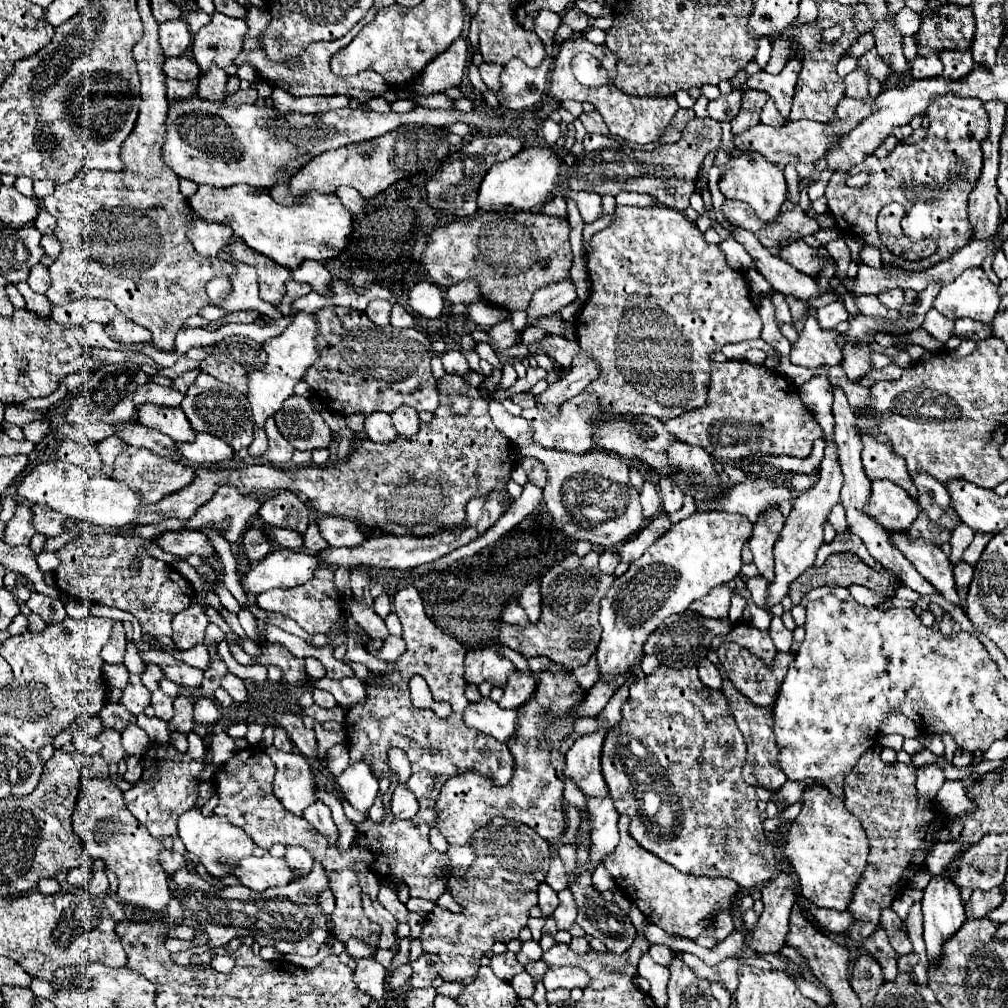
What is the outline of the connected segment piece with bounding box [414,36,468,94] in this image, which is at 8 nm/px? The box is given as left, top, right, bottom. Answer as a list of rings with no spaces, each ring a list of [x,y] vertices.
[[[458,36],[448,50],[438,54],[422,72],[422,84],[414,86],[416,94],[434,94],[458,86],[468,64],[468,40]]]

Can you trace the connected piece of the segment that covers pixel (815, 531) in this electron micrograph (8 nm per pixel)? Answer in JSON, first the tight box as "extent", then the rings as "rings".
{"extent":[764,440,842,610],"rings":[[[826,440],[826,454],[822,458],[822,468],[820,468],[820,478],[818,482],[806,490],[804,494],[794,498],[794,508],[790,516],[784,522],[784,528],[780,532],[780,538],[774,546],[774,562],[776,562],[776,576],[774,582],[768,586],[768,598],[764,602],[764,608],[770,610],[772,606],[780,604],[782,598],[788,594],[788,586],[806,570],[814,564],[818,548],[824,544],[822,540],[822,524],[834,504],[840,502],[840,488],[842,488],[842,472],[838,466],[838,456],[836,456],[836,446],[832,440]]]}

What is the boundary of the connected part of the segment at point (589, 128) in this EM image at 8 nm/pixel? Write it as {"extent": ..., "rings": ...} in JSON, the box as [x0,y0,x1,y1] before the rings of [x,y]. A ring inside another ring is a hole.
{"extent":[580,110,610,137],"rings":[[[594,110],[594,112],[590,112],[590,114],[582,114],[580,116],[580,122],[584,124],[584,128],[586,128],[586,132],[592,132],[592,134],[602,134],[602,136],[610,137],[610,130],[608,130],[608,126],[604,124],[604,120],[602,120],[602,116]]]}

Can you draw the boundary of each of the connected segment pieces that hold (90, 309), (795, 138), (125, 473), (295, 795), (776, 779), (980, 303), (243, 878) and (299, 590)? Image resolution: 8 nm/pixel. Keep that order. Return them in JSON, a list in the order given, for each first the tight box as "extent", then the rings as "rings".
[{"extent":[50,300,150,346],"rings":[[[74,300],[66,304],[52,304],[50,318],[58,324],[86,324],[100,322],[108,336],[114,342],[132,346],[132,344],[148,344],[150,332],[136,322],[128,320],[110,300]]]},{"extent":[734,120,838,168],"rings":[[[796,120],[796,122],[788,122],[782,128],[772,128],[766,124],[758,124],[742,134],[734,134],[734,146],[740,152],[760,152],[766,160],[778,164],[780,168],[784,168],[788,162],[790,164],[798,164],[798,162],[816,162],[820,158],[826,156],[826,150],[832,142],[836,142],[838,136],[832,134],[828,124],[820,124],[820,122],[812,122],[812,120]]]},{"extent":[112,446,194,504],"rings":[[[130,446],[126,452],[122,452],[116,458],[112,478],[118,480],[118,482],[126,482],[130,486],[130,490],[134,490],[138,494],[142,504],[156,504],[156,502],[162,500],[162,496],[174,494],[180,488],[188,486],[192,482],[192,478],[194,478],[194,468],[186,466],[186,464],[166,460],[166,458],[158,458],[146,448]]]},{"extent":[264,746,314,816],"rings":[[[268,746],[264,750],[274,766],[276,766],[276,776],[274,776],[274,796],[284,804],[286,810],[290,810],[296,816],[302,816],[304,808],[310,806],[314,798],[314,770],[308,764],[308,760],[302,754],[294,752],[282,752],[274,746]]]},{"extent":[720,672,786,790],"rings":[[[722,672],[722,686],[720,686],[722,694],[726,696],[728,700],[728,706],[730,706],[730,712],[740,728],[740,732],[744,734],[744,740],[748,744],[748,756],[746,756],[746,764],[744,764],[744,770],[742,770],[742,778],[752,784],[752,786],[760,786],[764,790],[778,790],[782,788],[782,784],[786,782],[786,776],[782,774],[782,770],[778,768],[778,760],[776,760],[776,754],[778,754],[778,748],[776,748],[776,742],[774,742],[774,732],[772,732],[772,712],[770,710],[762,710],[760,706],[754,706],[746,696],[742,696],[734,686],[732,682],[728,680],[728,676]]]},{"extent":[936,268,1000,324],"rings":[[[982,268],[964,270],[956,282],[946,284],[936,298],[936,310],[950,320],[962,316],[990,324],[998,312],[1000,298],[996,284],[988,280]]]},{"extent":[234,856,292,890],"rings":[[[246,856],[242,862],[234,868],[234,876],[240,880],[242,886],[250,890],[266,890],[272,886],[284,886],[292,880],[292,870],[288,868],[284,858],[274,858],[274,856]]]},{"extent":[256,566,342,634],"rings":[[[320,566],[308,584],[294,586],[288,590],[268,590],[258,594],[256,604],[262,610],[278,612],[286,618],[296,620],[308,634],[328,634],[332,624],[338,622],[342,616],[342,598],[334,588],[334,568],[330,566]]]}]

